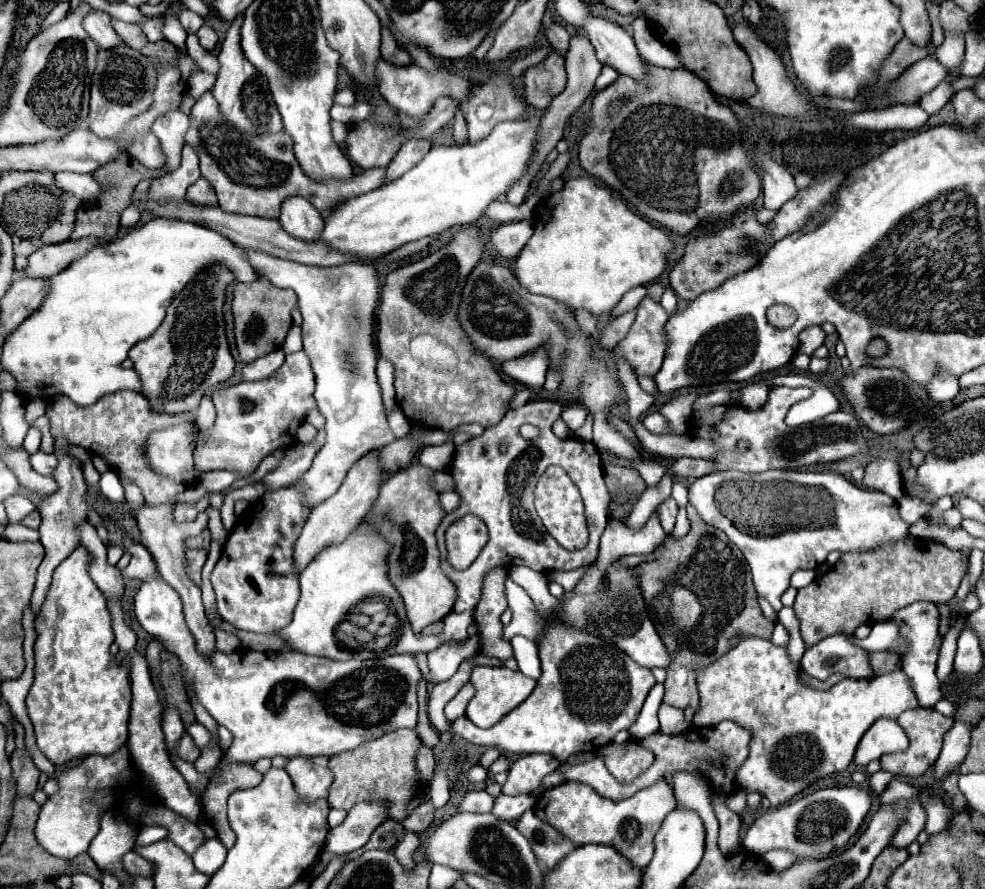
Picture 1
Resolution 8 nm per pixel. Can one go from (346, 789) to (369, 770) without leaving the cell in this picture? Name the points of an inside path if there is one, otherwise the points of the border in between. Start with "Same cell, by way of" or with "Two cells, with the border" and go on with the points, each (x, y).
Same cell, by way of (360, 782)

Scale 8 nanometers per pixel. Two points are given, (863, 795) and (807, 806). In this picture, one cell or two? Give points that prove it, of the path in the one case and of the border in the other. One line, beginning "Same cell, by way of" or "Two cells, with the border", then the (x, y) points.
Same cell, by way of (812, 798)

